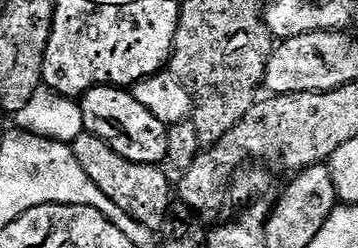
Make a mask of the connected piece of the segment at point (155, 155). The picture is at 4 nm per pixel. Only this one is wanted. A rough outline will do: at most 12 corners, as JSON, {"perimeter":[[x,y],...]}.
{"perimeter":[[93,87],[86,130],[125,160],[162,164],[168,126],[132,92]]}

